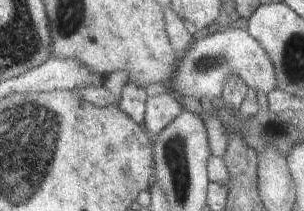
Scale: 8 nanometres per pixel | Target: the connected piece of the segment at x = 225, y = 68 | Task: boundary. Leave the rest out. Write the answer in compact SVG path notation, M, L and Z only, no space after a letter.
M240 28L223 29L216 34L210 33L194 42L194 46L183 57L176 74L176 82L171 86L176 94L194 99L207 98L210 102L221 101L226 76L236 72L249 89L261 90L265 95L278 89L278 74L270 54L253 38L248 31Z

